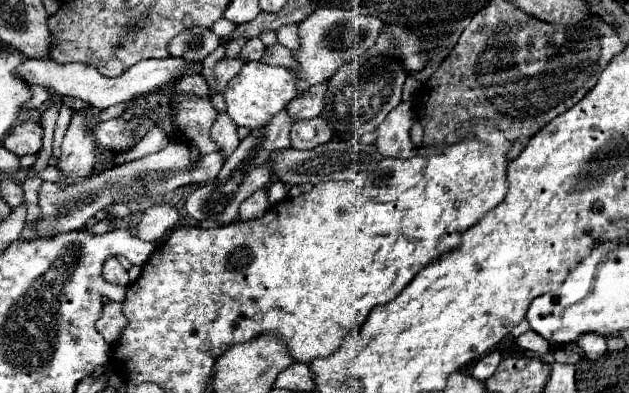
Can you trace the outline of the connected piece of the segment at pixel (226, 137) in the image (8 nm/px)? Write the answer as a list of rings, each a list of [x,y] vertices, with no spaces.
[[[218,112],[216,122],[212,124],[210,136],[212,136],[212,140],[220,146],[220,150],[226,156],[230,156],[238,148],[238,144],[240,144],[238,132],[236,132],[236,124],[232,122],[232,118],[226,112]]]

